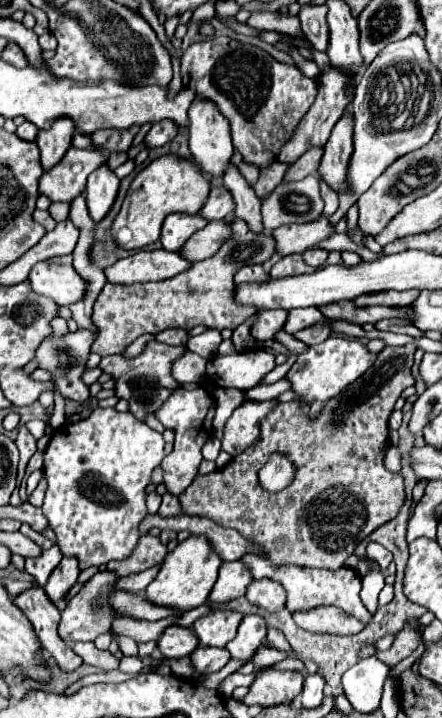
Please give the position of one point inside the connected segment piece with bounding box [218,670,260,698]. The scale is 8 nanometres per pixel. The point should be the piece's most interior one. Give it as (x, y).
(236, 679)

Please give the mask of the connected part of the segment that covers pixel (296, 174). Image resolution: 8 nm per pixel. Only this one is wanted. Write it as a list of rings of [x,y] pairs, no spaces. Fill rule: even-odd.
[[[320,147],[310,149],[306,155],[302,155],[302,157],[286,171],[284,181],[302,181],[304,177],[316,173],[318,163],[320,163],[320,159],[322,159],[322,153],[324,153],[324,151],[322,151]]]

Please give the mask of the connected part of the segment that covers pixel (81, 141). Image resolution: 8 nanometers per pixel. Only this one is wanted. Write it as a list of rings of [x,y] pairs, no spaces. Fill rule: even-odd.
[[[76,131],[74,133],[71,145],[76,148],[80,148],[80,149],[89,149],[89,150],[100,151],[100,149],[98,149],[98,148],[92,147],[91,136],[82,135],[78,131]]]

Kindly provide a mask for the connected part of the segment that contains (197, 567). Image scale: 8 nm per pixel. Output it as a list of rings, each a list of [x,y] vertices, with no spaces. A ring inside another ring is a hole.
[[[190,535],[182,543],[176,545],[174,551],[170,551],[164,561],[160,563],[160,571],[154,577],[154,581],[146,587],[146,597],[162,607],[174,607],[178,611],[190,611],[194,607],[200,607],[206,603],[216,579],[218,569],[222,565],[222,559],[210,545],[210,541],[204,535]]]

